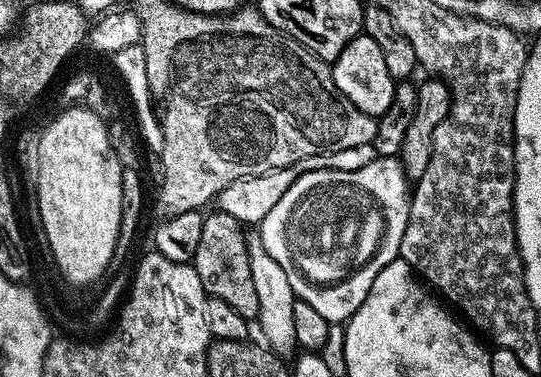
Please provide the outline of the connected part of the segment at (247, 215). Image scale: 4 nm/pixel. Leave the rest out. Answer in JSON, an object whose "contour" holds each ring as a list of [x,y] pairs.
{"contour":[[[360,144],[358,148],[345,148],[341,152],[333,152],[332,154],[305,156],[305,160],[297,160],[292,166],[286,166],[280,170],[270,170],[264,174],[259,174],[255,178],[242,178],[227,186],[225,212],[244,224],[250,224],[250,222],[258,224],[263,221],[265,216],[269,216],[273,204],[277,204],[277,200],[281,200],[281,196],[285,196],[285,192],[289,192],[291,185],[301,176],[305,176],[305,172],[317,172],[318,170],[353,172],[357,168],[365,168],[365,164],[369,164],[375,157],[377,155],[374,145]]]}

